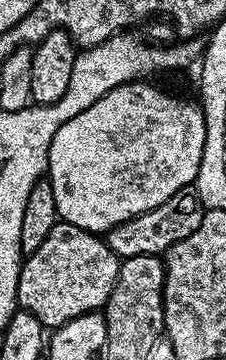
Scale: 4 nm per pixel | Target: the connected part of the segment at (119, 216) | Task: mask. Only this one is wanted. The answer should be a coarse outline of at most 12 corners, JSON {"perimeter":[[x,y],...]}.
{"perimeter":[[145,80],[63,122],[60,221],[104,235],[196,183],[205,114]]}

